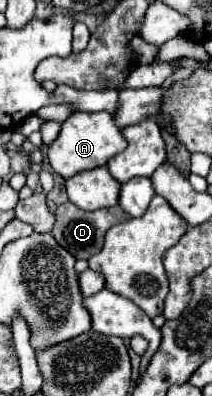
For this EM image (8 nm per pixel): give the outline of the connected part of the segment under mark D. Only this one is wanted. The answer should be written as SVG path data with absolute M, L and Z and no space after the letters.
M62 203L58 205L56 213L54 213L56 221L54 221L54 229L52 235L56 237L56 241L68 249L76 259L90 259L92 255L96 255L102 249L104 243L104 235L106 231L122 221L128 221L130 215L124 213L120 207L108 207L108 209L98 209L98 211L82 211L78 209L74 203Z

